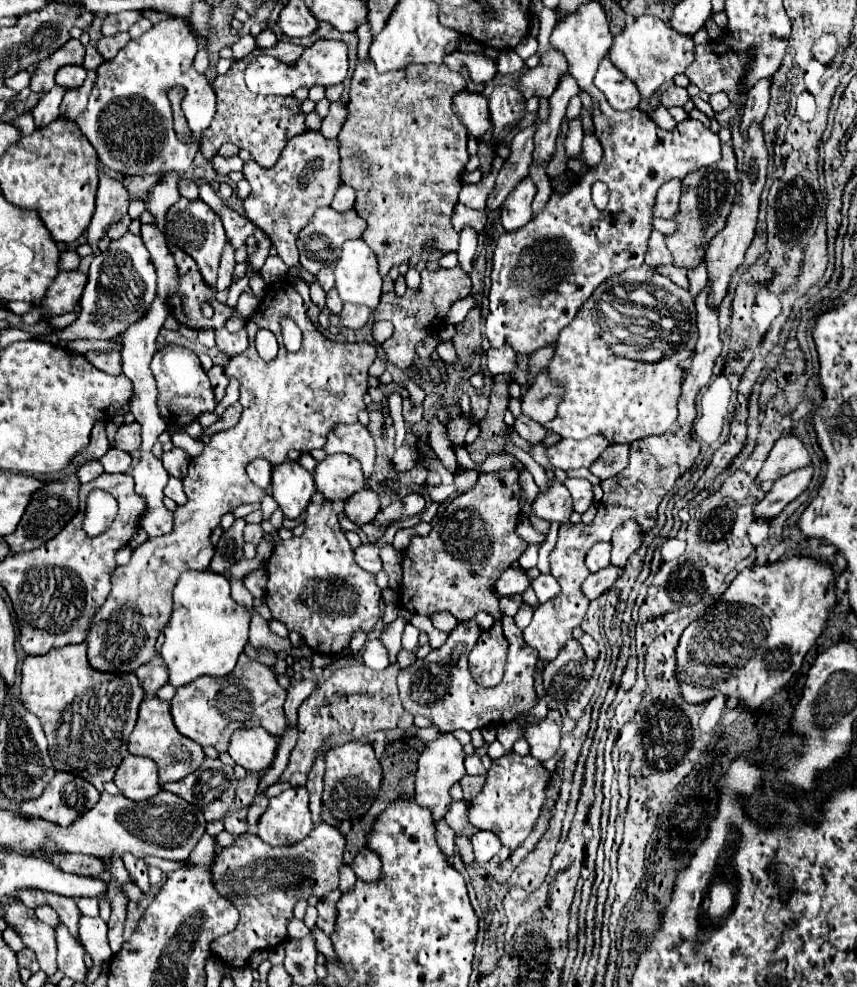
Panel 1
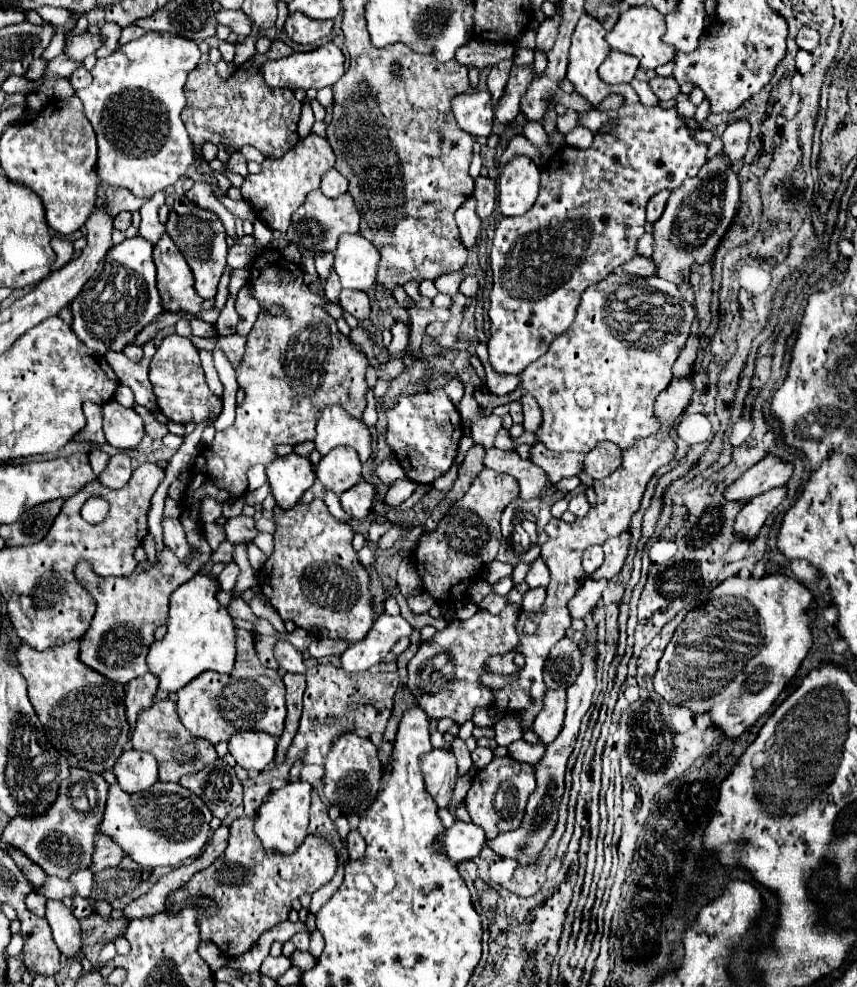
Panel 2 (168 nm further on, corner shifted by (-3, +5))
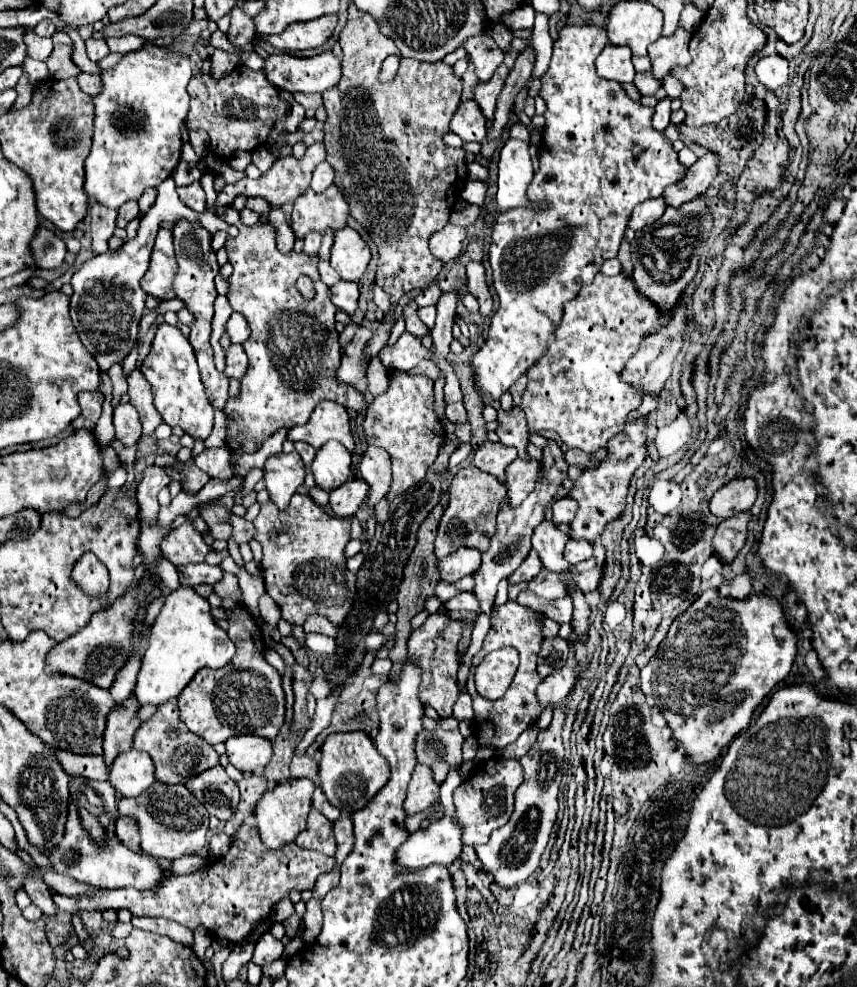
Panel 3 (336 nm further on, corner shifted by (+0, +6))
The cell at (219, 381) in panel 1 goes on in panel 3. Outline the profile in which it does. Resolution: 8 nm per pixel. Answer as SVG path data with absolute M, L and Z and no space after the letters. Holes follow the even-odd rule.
M185 218L177 220L173 226L173 242L175 242L175 256L177 256L177 276L173 282L175 294L177 298L181 298L187 306L189 312L195 314L197 322L191 324L191 334L189 334L189 342L195 350L197 362L199 362L199 370L201 370L201 380L205 384L207 390L207 398L215 408L223 408L227 402L227 388L229 388L229 380L225 374L219 374L215 370L213 364L213 350L209 344L209 336L211 336L211 318L213 318L213 302L217 298L217 290L215 290L215 282L213 278L219 274L219 264L215 258L215 250L211 248L211 234L199 224L199 222L189 222Z

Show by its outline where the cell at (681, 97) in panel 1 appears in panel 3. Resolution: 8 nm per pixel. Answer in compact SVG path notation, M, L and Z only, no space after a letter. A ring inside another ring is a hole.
M641 72L635 76L633 84L637 86L637 90L643 94L643 96L653 96L659 88L661 88L661 82L657 82L657 78L653 78L653 72Z

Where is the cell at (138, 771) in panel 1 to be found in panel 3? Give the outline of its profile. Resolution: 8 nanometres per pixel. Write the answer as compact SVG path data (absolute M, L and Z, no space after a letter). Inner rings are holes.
M135 748L119 754L111 764L109 782L121 796L139 796L155 782L151 758Z

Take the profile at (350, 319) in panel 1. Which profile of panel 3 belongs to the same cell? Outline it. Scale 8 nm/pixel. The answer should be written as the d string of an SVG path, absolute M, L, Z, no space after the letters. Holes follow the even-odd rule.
M341 280L335 286L331 286L331 300L333 300L333 304L339 310L347 312L349 316L355 314L355 310L357 310L357 298L359 298L359 290L357 290L355 282Z

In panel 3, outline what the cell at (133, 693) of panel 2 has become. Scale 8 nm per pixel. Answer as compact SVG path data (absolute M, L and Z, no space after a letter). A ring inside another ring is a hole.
M131 694L131 698L129 698L129 702L125 702L125 706L121 706L121 710L113 710L111 714L109 714L109 718L107 718L107 730L105 730L105 736L103 736L103 754L105 754L105 762L107 762L107 766L111 766L111 762L117 758L117 754L121 754L121 752L127 752L131 746L133 746L133 734L135 734L135 730L141 726L141 720L139 720L139 706L137 706L137 700L133 698L133 694Z

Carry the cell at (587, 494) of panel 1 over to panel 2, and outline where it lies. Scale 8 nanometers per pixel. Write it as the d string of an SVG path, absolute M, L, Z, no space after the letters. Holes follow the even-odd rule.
M582 491L574 493L572 499L570 499L570 503L568 503L568 511L574 513L576 517L584 517L588 513L588 509L590 509L590 503L588 503L586 495Z

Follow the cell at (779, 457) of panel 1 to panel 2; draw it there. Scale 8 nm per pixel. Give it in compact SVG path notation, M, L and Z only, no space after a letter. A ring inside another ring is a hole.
M766 455L766 459L758 461L754 467L744 471L732 485L726 487L724 499L726 501L740 501L748 503L756 495L762 495L774 487L784 485L792 475L792 465Z

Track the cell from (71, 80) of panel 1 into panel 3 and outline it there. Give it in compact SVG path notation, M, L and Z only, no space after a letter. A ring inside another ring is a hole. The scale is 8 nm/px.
M79 74L77 76L77 82L79 82L79 88L85 92L85 94L89 94L89 96L95 96L95 94L99 94L99 90L101 90L101 78L99 78L99 74Z

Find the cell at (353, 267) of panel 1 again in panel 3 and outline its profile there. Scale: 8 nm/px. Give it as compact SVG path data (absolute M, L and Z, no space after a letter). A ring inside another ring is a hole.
M349 226L335 232L335 242L331 248L331 266L341 276L341 280L359 282L371 260L369 246L365 240Z

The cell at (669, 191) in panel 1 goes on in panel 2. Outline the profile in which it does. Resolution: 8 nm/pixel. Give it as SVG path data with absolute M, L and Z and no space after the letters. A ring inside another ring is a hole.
M660 191L660 195L654 195L648 201L648 207L646 207L646 221L648 223L656 223L656 219L660 219L668 197L670 197L670 191Z

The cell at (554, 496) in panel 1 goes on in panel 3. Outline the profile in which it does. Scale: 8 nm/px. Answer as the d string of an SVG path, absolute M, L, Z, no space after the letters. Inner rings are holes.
M485 442L479 450L475 450L473 464L479 470L489 472L495 478L499 478L499 482L505 482L505 466L509 466L509 462L513 462L515 456L517 456L515 450L509 446Z

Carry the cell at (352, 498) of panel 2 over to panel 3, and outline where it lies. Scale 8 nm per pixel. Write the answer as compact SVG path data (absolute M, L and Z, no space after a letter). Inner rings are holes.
M351 478L349 482L345 482L343 486L331 490L331 508L339 518L353 518L357 508L365 502L367 498L367 482L361 478Z

